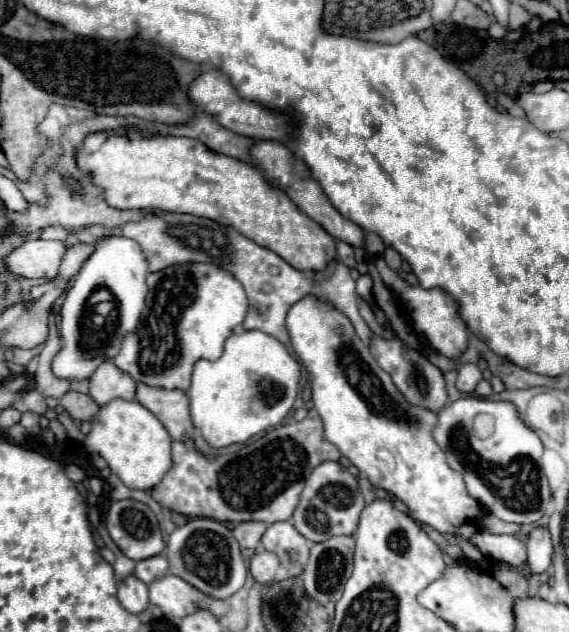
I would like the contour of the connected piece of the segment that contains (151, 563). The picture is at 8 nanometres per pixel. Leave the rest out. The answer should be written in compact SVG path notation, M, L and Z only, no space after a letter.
M155 555L143 561L137 561L135 565L135 577L139 577L143 583L153 583L157 577L163 577L169 573L169 563L165 561L165 555Z

